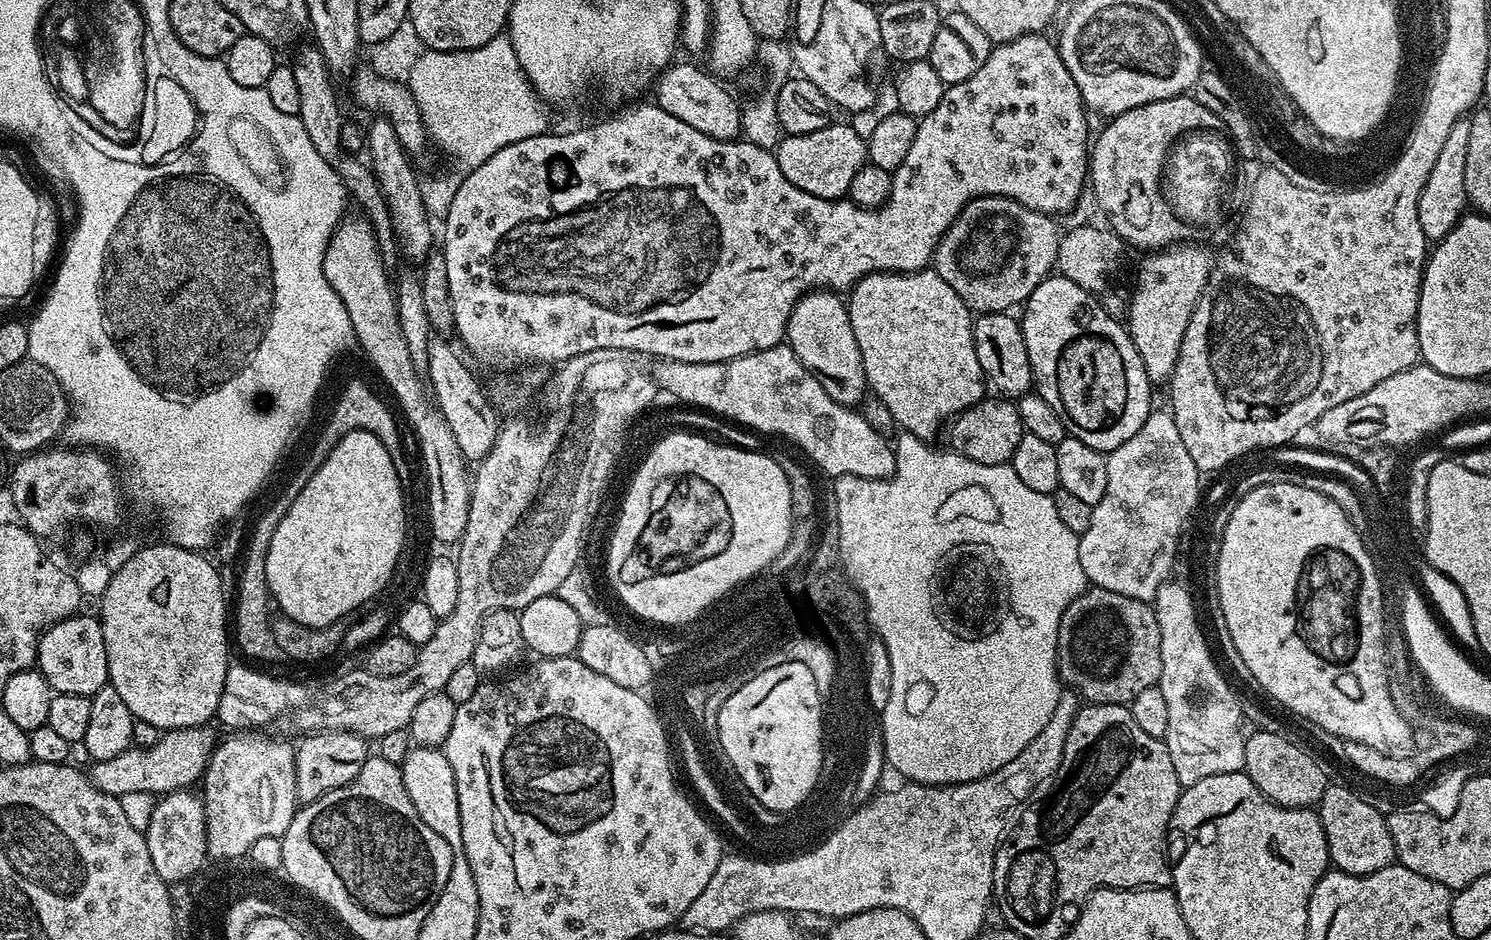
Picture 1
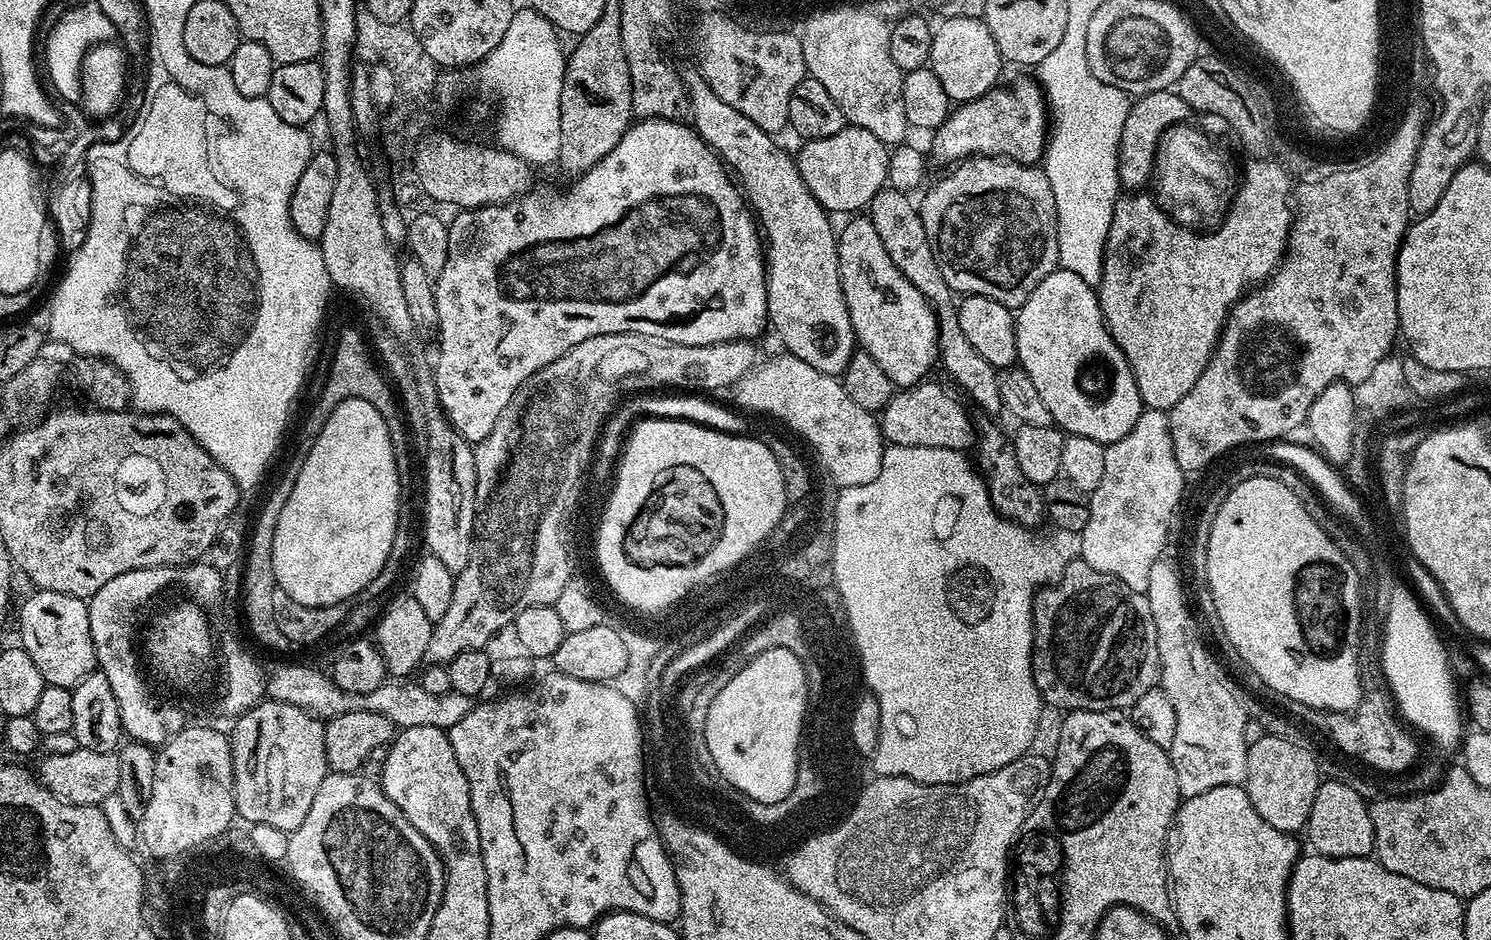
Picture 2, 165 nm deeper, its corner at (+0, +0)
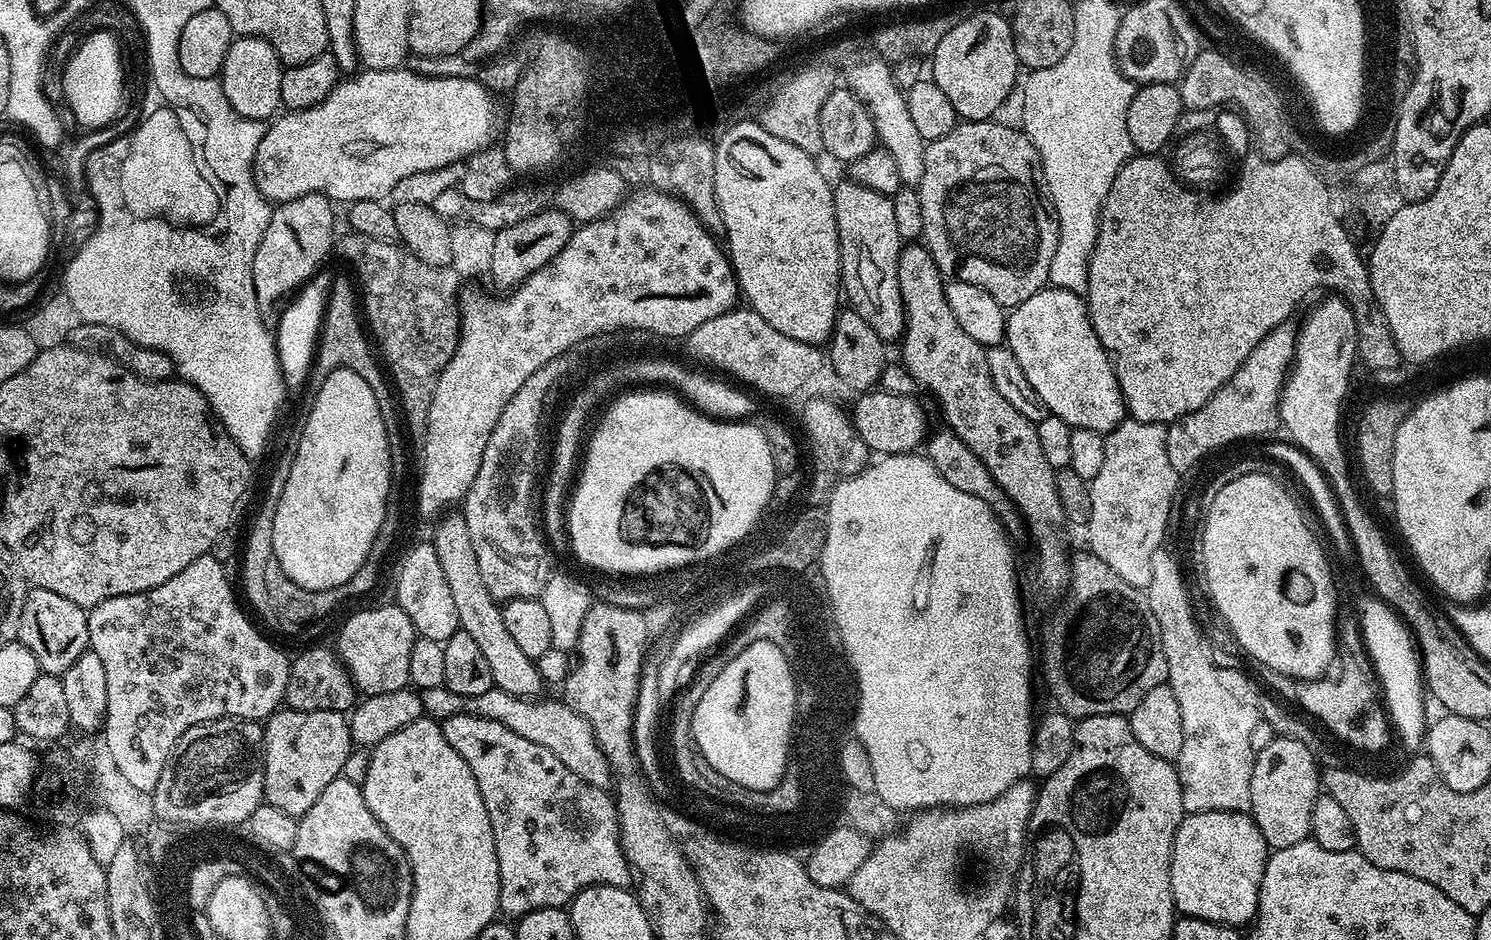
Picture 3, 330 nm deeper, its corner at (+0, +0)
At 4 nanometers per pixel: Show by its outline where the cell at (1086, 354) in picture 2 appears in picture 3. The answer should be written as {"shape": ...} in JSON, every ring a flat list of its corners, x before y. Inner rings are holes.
{"shape":[[1045,286,1038,294,1011,309,1006,316,1006,347,1012,351,1014,358,1018,358,1030,386,1034,386,1038,398,1042,398,1051,415,1062,418,1073,428,1105,434,1115,430,1126,419,1124,396,1120,392,1112,361,1094,330,1092,319,1088,317,1087,303,1077,293]]}

